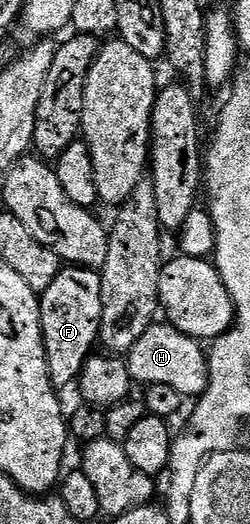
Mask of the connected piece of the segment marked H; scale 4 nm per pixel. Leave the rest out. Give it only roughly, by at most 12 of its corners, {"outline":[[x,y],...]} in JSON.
{"outline":[[156,322],[126,353],[137,385],[208,390],[201,341]]}

